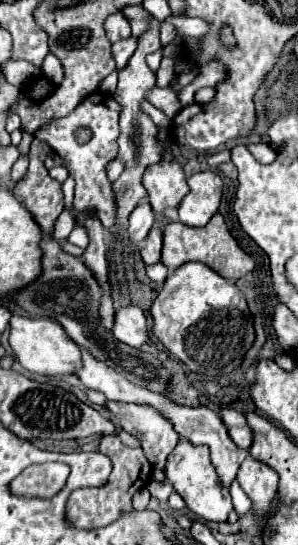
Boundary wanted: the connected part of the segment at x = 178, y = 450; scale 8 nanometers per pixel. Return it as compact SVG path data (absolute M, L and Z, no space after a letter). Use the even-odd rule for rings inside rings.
M180 440L178 446L174 448L174 452L168 456L164 472L166 472L166 480L172 484L174 492L178 492L182 496L182 500L186 502L188 510L194 516L198 516L206 522L226 522L228 514L232 512L232 502L230 502L228 490L224 490L218 482L216 470L210 462L208 446L194 446L188 440Z

